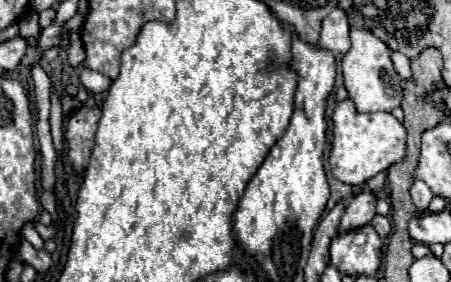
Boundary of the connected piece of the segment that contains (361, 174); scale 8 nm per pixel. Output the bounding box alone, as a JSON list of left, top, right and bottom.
[329,98,405,184]

